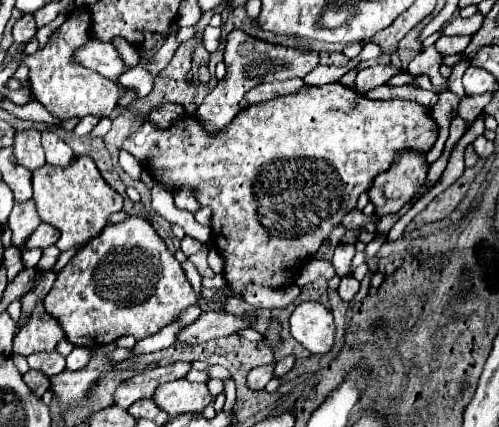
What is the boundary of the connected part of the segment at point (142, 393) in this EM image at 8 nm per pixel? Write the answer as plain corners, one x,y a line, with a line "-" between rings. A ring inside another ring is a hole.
174,362
174,364
150,368
150,370
138,374
138,376
134,376
118,386
116,404
120,408
128,408
130,404
134,404
140,398
152,398
160,384
186,378
188,372
190,372
188,362

